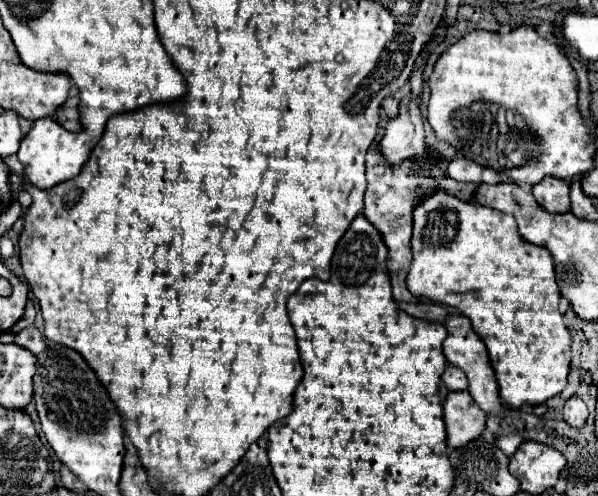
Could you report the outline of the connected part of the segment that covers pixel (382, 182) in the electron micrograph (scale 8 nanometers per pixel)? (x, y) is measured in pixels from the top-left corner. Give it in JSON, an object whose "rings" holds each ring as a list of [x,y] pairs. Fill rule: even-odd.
{"rings":[[[412,157],[402,163],[386,163],[378,161],[374,163],[372,169],[368,169],[368,189],[364,195],[364,211],[362,215],[372,221],[372,225],[380,231],[384,237],[384,245],[388,247],[388,261],[386,269],[390,275],[392,283],[392,295],[396,301],[406,301],[406,303],[416,303],[418,299],[406,289],[406,275],[410,269],[412,261],[412,251],[410,251],[410,237],[412,237],[412,211],[420,201],[424,201],[424,193],[434,193],[440,191],[442,187],[434,181],[428,179],[428,173],[422,169],[418,157]]]}

